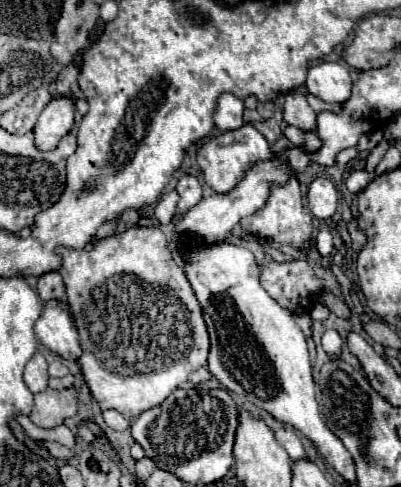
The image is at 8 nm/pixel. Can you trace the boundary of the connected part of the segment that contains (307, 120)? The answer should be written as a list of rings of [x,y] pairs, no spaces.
[[[291,91],[285,95],[283,119],[293,127],[299,127],[303,131],[311,131],[315,127],[317,117],[315,117],[315,111],[309,107],[307,97],[299,91]]]

